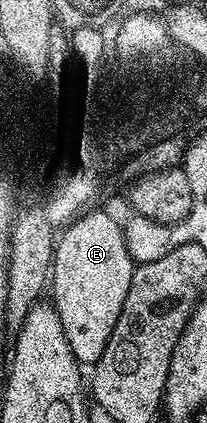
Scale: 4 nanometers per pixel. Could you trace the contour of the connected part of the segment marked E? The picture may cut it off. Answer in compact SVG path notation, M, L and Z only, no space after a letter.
M90 210L62 228L54 246L53 267L48 281L49 287L54 287L52 303L60 314L64 334L68 338L68 344L72 346L72 354L82 366L94 366L104 354L113 327L120 317L121 307L124 306L125 295L128 294L129 283L136 267L126 245L123 225L117 224L108 213L98 211Z

